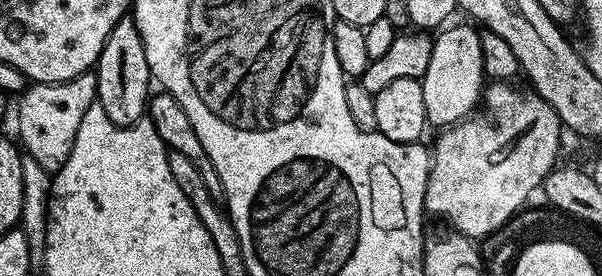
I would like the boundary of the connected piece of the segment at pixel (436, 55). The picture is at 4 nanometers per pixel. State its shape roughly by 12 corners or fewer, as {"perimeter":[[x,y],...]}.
{"perimeter":[[444,26],[421,80],[427,121],[446,129],[480,106],[480,34]]}

